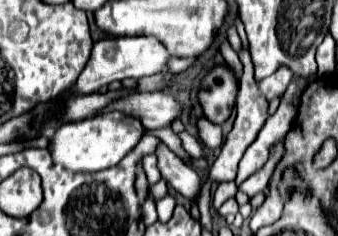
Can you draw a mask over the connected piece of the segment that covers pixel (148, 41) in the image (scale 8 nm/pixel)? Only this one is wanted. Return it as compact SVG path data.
M135 36L135 38L103 38L103 40L99 40L99 42L95 42L93 44L93 52L91 52L91 58L89 58L89 62L87 62L87 66L85 66L85 70L79 74L79 78L77 78L77 84L73 84L71 86L71 90L69 92L65 92L65 94L71 94L73 90L81 90L81 94L95 94L99 88L103 88L103 86L109 86L111 82L115 82L115 80L125 80L125 78L143 78L143 76L153 76L153 74L159 74L163 68L165 68L165 62L169 60L171 56L169 56L169 52L167 52L167 48L157 40L157 38L153 38L153 36Z

